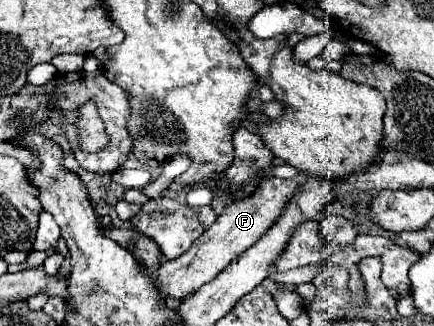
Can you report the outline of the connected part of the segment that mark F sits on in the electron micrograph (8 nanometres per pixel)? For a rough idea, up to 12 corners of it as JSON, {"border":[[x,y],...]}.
{"border":[[295,179],[233,201],[155,289],[179,301],[215,279],[281,215]]}

